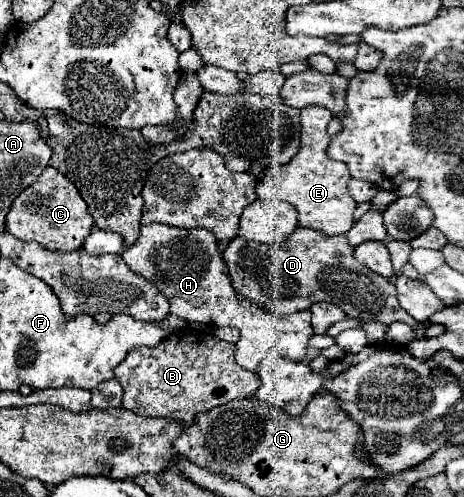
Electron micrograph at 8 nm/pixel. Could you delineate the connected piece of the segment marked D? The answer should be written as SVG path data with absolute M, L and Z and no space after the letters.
M297 226L295 232L277 246L247 242L237 236L227 244L223 258L229 266L237 294L271 312L293 314L299 310L309 310L315 302L331 302L349 318L363 322L375 320L385 326L405 322L411 328L417 328L417 322L399 306L395 284L359 264L353 256L353 246L343 234L325 236L317 230Z

